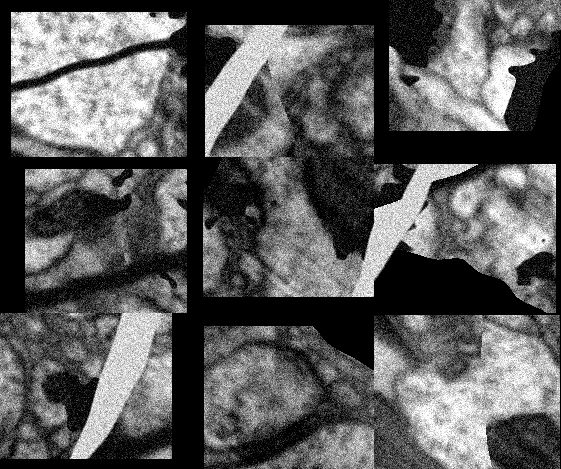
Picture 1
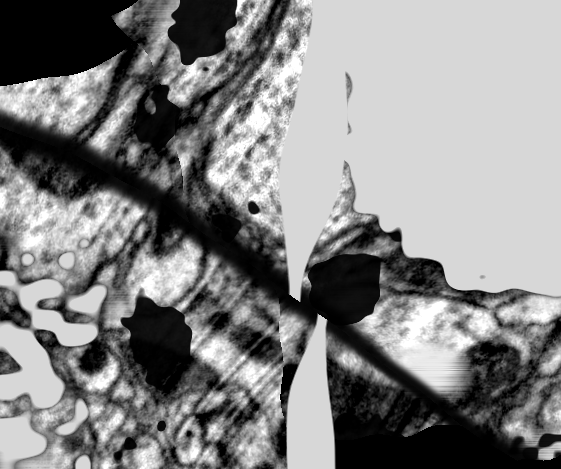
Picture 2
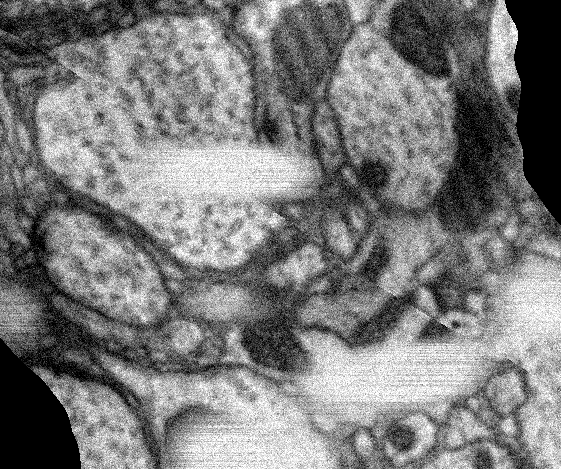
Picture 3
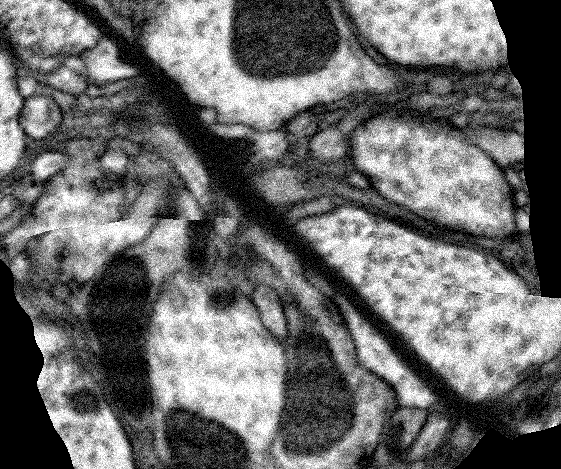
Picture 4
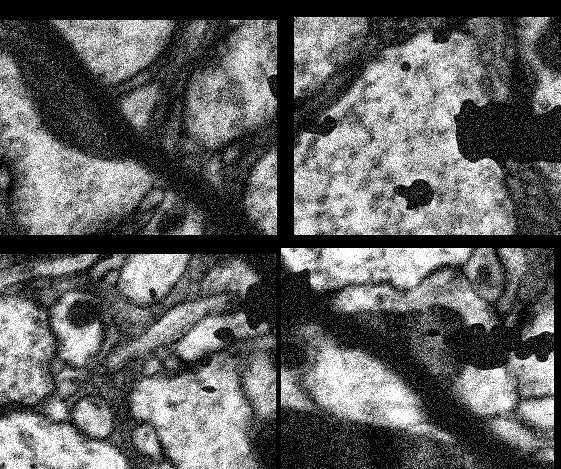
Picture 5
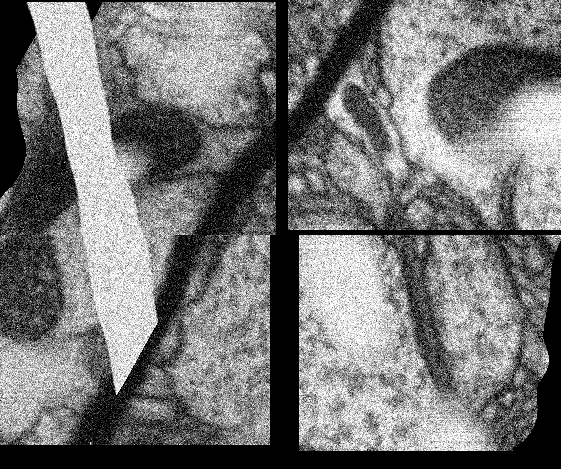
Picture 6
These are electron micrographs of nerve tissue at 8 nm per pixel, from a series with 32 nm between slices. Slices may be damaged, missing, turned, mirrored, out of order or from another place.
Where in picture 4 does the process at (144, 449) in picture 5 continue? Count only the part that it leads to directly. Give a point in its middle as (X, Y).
(45, 166)

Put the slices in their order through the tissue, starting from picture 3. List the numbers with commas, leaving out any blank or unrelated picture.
3, 2, 1, 4, 6, 5

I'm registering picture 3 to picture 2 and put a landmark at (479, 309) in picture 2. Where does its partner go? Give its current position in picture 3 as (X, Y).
(352, 36)

